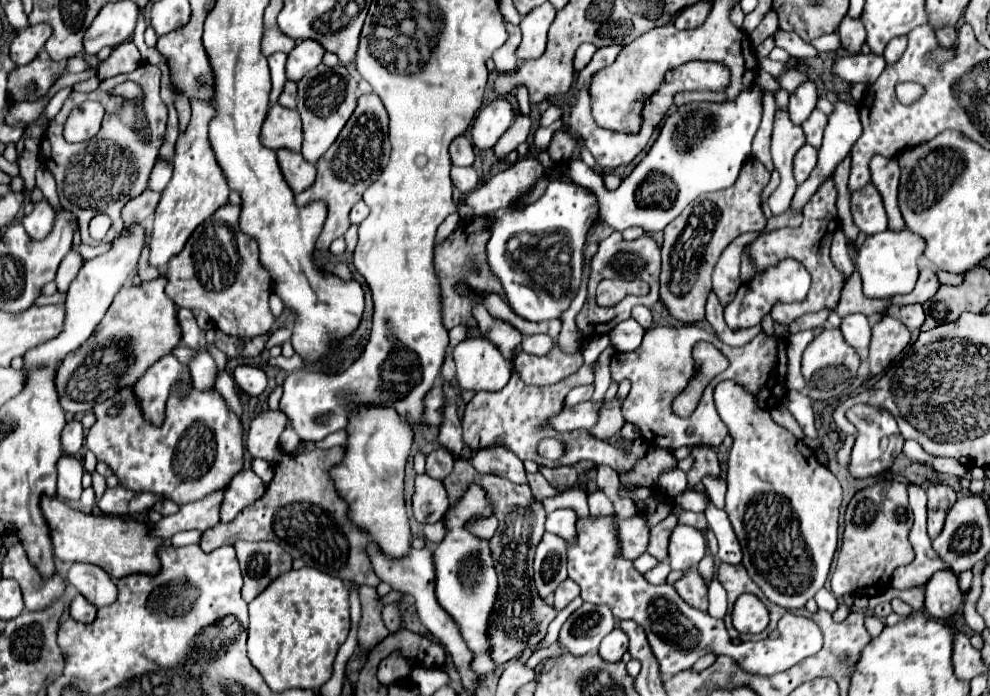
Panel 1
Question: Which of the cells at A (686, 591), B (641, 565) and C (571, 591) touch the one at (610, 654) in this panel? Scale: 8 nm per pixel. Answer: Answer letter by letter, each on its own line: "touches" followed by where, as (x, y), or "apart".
A: apart
B: apart
C: apart

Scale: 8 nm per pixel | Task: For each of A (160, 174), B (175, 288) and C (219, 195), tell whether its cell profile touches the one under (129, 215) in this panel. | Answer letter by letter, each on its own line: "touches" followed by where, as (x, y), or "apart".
A: touches (154, 190)
B: apart
C: touches (155, 210)

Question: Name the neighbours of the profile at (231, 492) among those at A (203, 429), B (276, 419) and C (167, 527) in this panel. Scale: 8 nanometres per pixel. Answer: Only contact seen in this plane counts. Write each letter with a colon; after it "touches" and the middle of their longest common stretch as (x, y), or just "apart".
A: touches (233, 478)
B: touches (244, 507)
C: touches (220, 505)

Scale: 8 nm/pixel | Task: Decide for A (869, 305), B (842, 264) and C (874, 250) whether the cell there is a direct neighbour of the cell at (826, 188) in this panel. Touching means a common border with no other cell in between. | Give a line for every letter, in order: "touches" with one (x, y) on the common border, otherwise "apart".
A: touches (840, 297)
B: touches (831, 258)
C: apart

